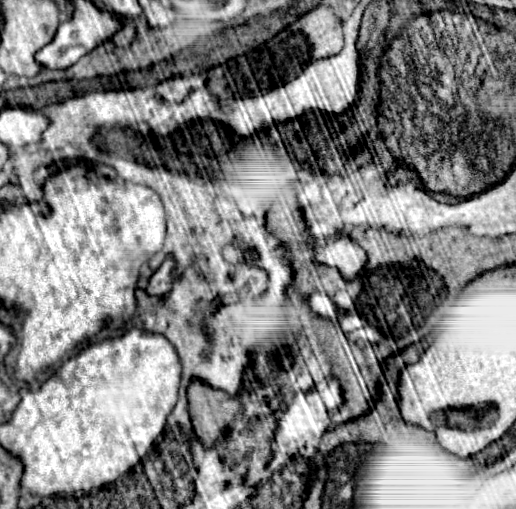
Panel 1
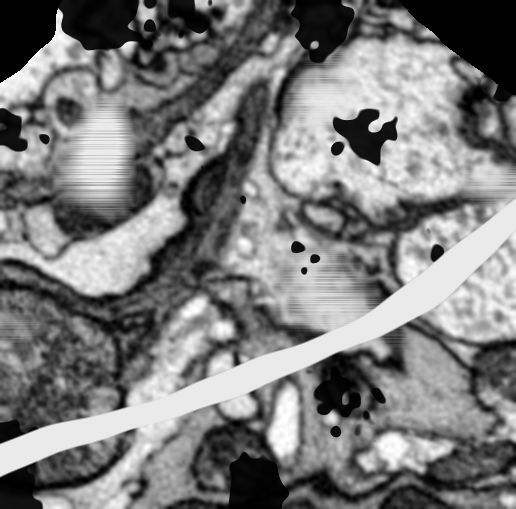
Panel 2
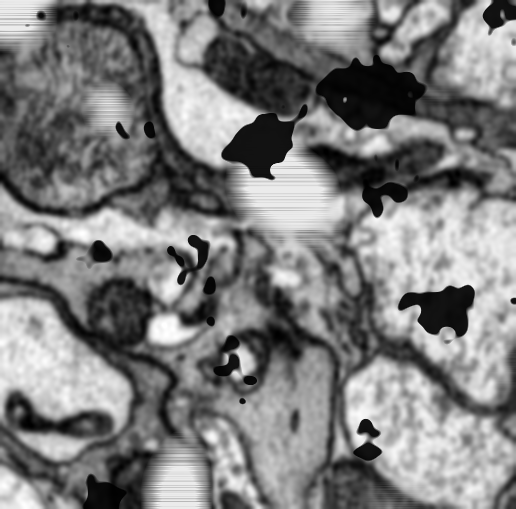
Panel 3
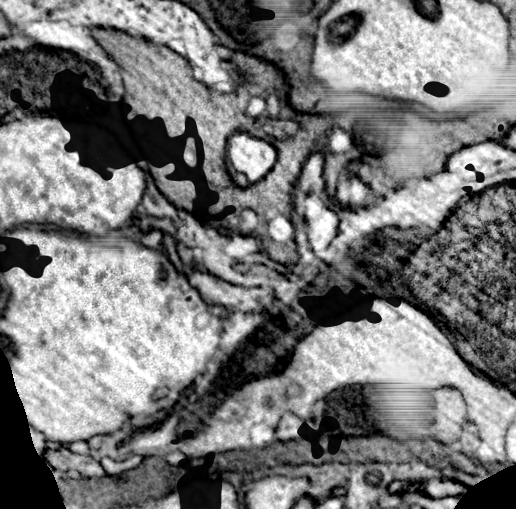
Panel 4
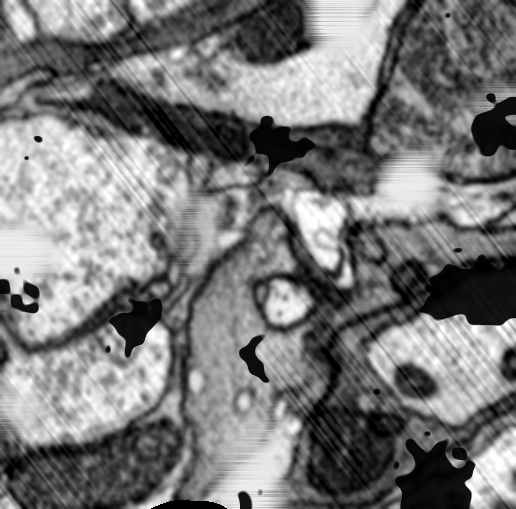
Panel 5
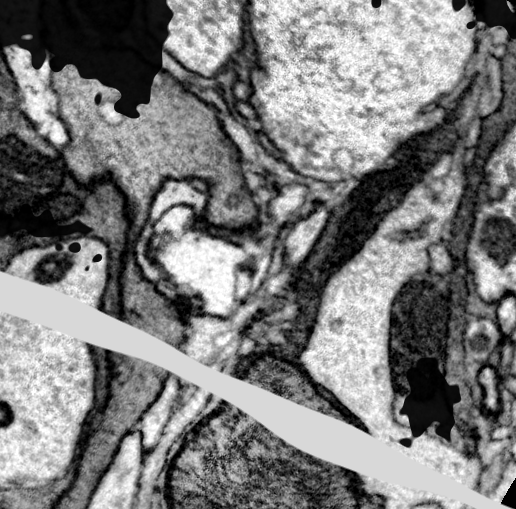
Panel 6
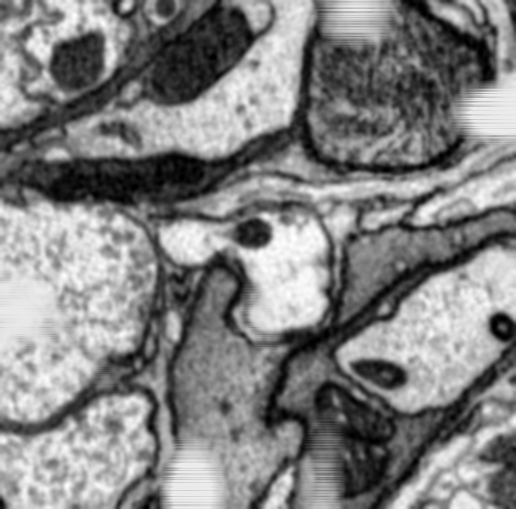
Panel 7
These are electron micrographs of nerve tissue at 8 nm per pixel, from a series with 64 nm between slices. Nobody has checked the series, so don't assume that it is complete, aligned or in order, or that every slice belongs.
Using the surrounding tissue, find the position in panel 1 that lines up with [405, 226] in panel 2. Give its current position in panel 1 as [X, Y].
[123, 335]

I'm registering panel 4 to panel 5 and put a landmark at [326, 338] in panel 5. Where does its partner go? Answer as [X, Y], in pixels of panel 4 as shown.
[275, 113]

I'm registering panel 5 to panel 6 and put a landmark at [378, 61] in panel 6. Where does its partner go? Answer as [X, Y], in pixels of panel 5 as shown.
[60, 190]

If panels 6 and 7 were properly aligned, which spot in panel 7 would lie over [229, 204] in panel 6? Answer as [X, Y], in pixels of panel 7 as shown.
[225, 288]

